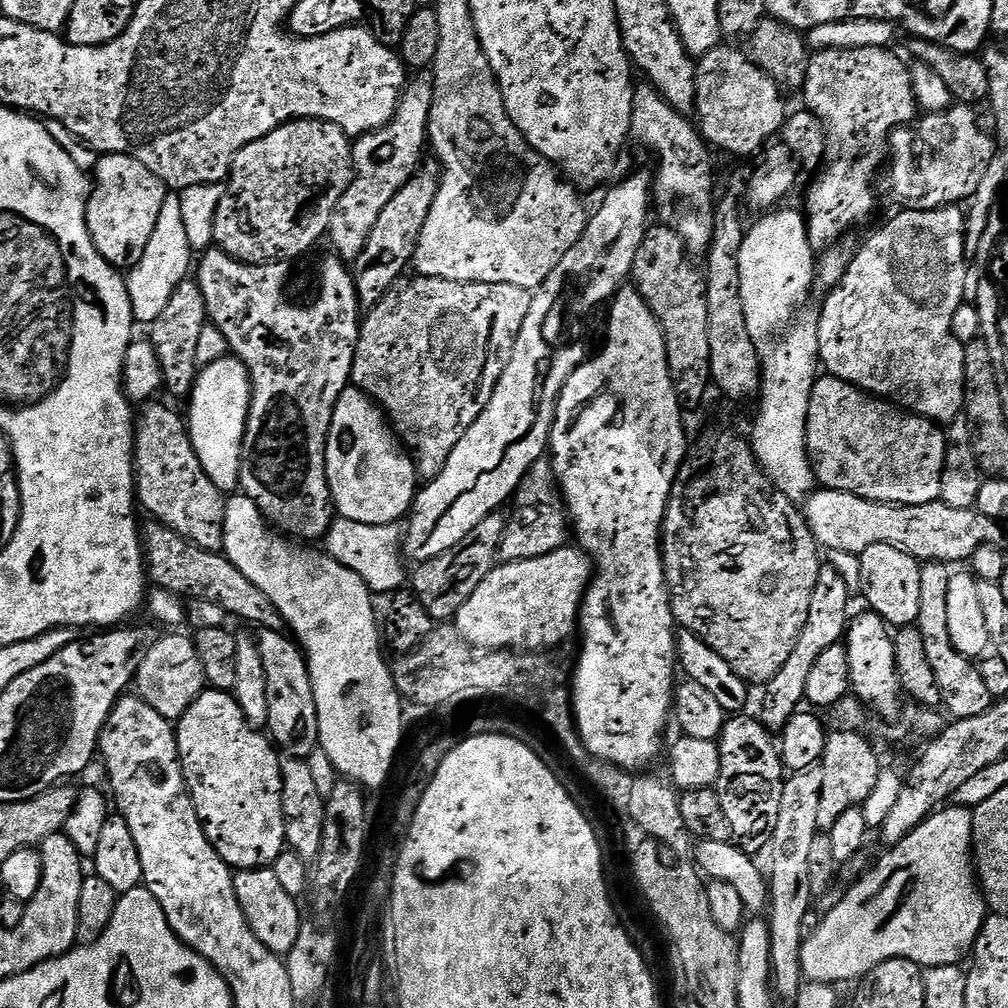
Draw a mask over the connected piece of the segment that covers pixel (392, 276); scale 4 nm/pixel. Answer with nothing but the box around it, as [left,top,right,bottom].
[358,167,440,305]

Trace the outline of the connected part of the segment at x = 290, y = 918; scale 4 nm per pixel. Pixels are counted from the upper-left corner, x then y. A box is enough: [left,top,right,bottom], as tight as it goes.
[234,867,302,957]

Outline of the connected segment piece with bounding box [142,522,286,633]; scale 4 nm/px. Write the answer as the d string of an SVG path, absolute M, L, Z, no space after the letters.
M159 522L145 523L142 528L142 543L144 546L144 558L146 561L146 571L150 577L153 585L157 584L160 590L169 593L177 598L185 598L189 601L205 600L206 602L214 602L214 606L222 606L222 610L229 617L237 616L240 620L245 620L248 624L257 624L260 630L264 632L278 632L283 633L286 625L280 611L274 607L266 598L266 594L262 594L260 590L243 574L229 562L228 557L223 554L214 552L207 552L198 546L194 546L189 540L183 540L180 535L174 530L165 528Z

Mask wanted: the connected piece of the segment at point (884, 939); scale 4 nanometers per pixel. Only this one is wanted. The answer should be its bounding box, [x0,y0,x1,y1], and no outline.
[800,806,986,986]

